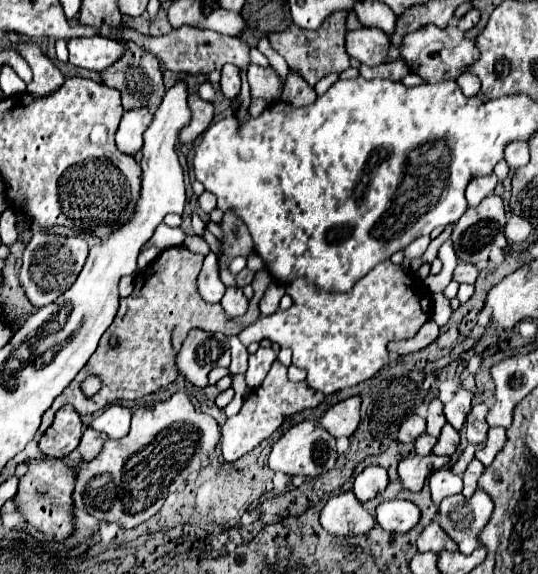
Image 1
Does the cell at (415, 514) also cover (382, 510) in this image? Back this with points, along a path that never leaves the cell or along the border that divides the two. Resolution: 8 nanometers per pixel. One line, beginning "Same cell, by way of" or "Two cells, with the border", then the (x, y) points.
Same cell, by way of (399, 510)

